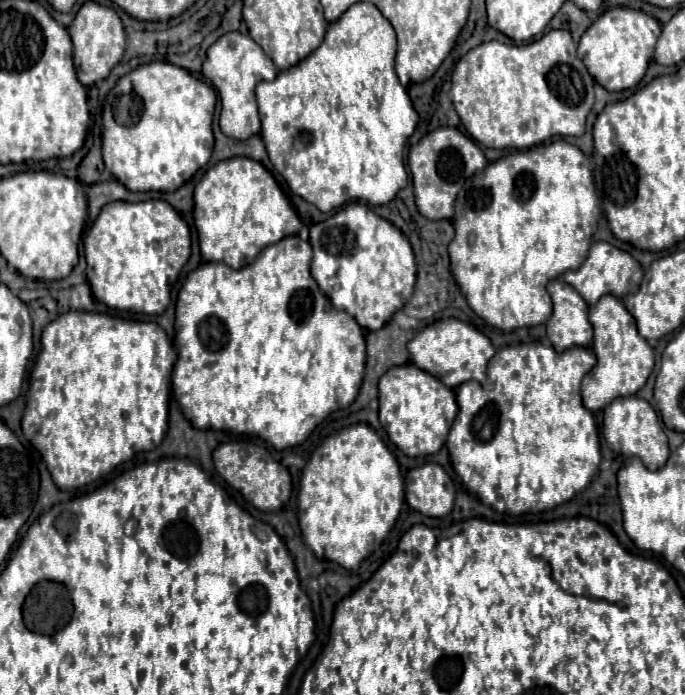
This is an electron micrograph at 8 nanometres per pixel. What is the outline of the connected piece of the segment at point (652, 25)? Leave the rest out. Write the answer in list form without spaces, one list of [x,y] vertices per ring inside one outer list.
[[[616,6],[606,10],[598,20],[584,32],[578,42],[578,56],[584,60],[588,72],[606,90],[626,90],[636,86],[654,56],[654,44],[660,36],[660,22],[642,10]]]

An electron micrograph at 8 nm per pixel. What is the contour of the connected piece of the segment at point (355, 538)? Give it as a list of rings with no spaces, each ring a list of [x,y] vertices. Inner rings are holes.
[[[354,424],[328,436],[302,470],[298,520],[304,542],[318,558],[354,570],[394,526],[404,502],[400,466],[370,424]]]

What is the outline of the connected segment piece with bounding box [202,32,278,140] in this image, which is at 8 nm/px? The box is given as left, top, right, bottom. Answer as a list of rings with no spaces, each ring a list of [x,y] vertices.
[[[228,32],[220,36],[206,54],[202,74],[216,86],[222,102],[220,112],[220,128],[226,136],[236,140],[246,140],[260,132],[260,118],[258,118],[258,106],[254,98],[254,88],[262,80],[274,80],[278,74],[278,68],[274,62],[264,54],[264,50],[250,38],[240,32]]]

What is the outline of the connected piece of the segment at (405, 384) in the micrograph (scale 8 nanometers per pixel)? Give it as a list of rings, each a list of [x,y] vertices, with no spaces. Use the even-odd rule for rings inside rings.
[[[414,364],[390,368],[378,384],[380,400],[380,424],[384,426],[390,442],[394,442],[406,456],[436,454],[448,436],[452,420],[458,412],[454,392],[438,378],[416,368]]]

